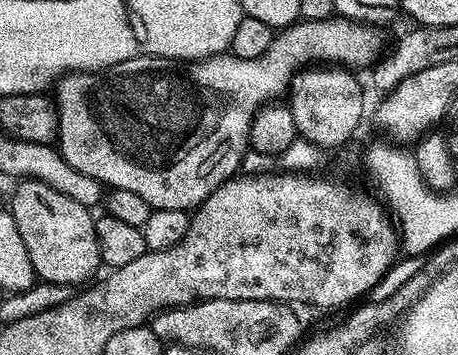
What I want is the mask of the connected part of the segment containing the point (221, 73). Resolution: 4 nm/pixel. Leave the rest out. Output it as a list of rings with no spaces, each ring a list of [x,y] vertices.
[[[324,18],[322,20],[312,20],[307,22],[299,20],[292,26],[279,29],[274,35],[272,44],[268,44],[268,50],[262,56],[256,56],[252,60],[237,58],[235,54],[212,54],[193,60],[175,60],[173,58],[153,58],[151,54],[145,54],[132,60],[124,60],[120,64],[110,67],[109,70],[96,70],[93,72],[71,72],[58,79],[56,83],[56,105],[58,108],[58,136],[56,139],[57,149],[62,151],[64,160],[76,168],[84,176],[94,178],[101,182],[103,187],[116,190],[127,190],[140,200],[144,200],[150,205],[151,210],[160,208],[176,208],[177,210],[193,211],[201,206],[205,198],[220,184],[224,184],[229,178],[235,177],[239,173],[238,165],[242,162],[242,157],[248,154],[250,144],[250,129],[252,120],[261,112],[263,107],[271,105],[275,100],[287,93],[294,79],[294,75],[303,68],[311,64],[333,64],[338,68],[354,68],[352,66],[373,67],[379,61],[382,50],[382,38],[377,34],[373,25],[364,22],[354,22],[351,18]]]

